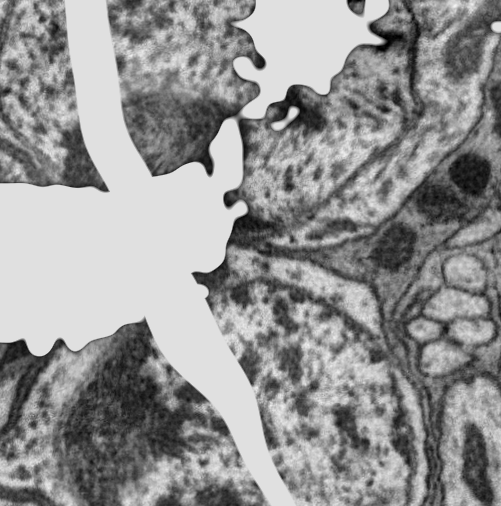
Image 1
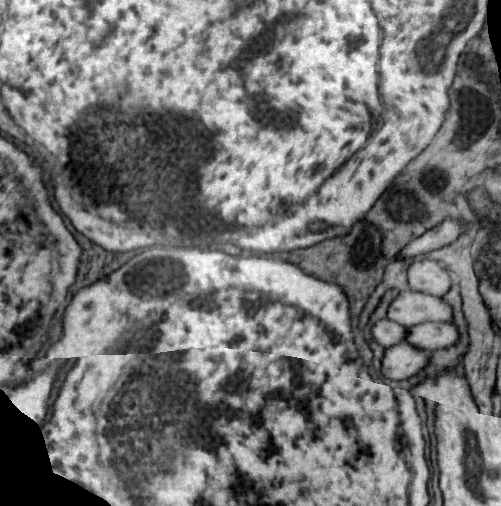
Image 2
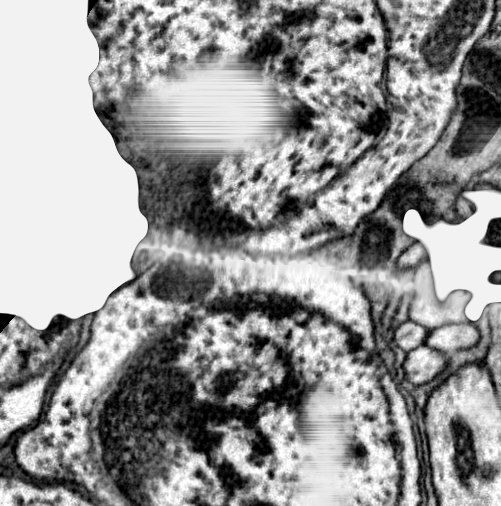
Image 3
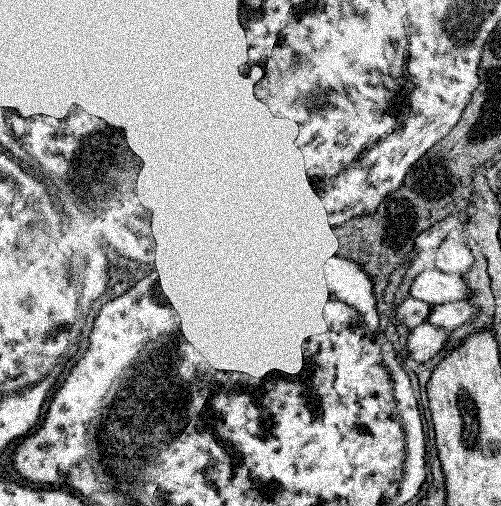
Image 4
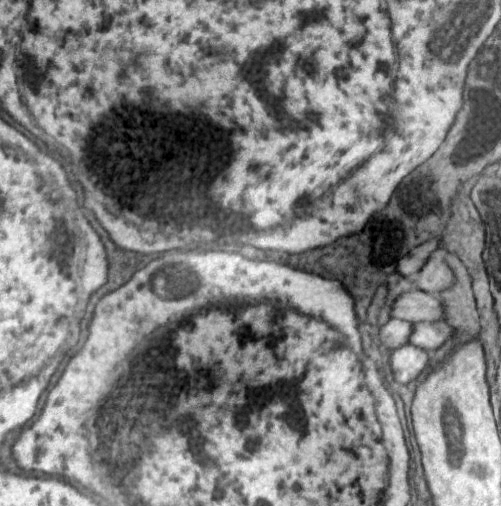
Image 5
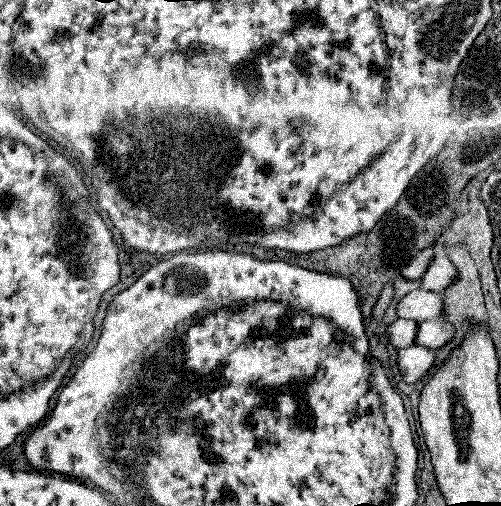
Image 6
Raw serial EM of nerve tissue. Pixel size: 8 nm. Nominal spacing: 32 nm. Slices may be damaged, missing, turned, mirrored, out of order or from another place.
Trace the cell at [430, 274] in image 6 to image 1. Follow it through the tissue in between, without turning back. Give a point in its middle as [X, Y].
[464, 271]

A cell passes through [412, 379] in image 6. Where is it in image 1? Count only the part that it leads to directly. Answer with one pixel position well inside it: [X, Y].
[440, 358]

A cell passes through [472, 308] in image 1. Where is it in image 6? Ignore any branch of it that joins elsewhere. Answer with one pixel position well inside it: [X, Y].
[420, 306]

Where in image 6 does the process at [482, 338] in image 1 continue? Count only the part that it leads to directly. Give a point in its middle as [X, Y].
[433, 334]

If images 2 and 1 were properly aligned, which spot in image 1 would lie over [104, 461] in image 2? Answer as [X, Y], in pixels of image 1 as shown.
[66, 468]

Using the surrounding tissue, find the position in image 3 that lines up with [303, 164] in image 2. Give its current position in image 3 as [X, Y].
[311, 164]

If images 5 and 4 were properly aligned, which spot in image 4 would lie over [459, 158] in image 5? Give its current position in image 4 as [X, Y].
[473, 137]

